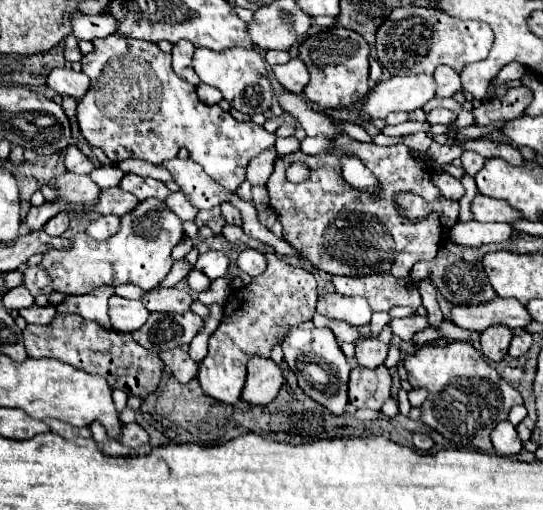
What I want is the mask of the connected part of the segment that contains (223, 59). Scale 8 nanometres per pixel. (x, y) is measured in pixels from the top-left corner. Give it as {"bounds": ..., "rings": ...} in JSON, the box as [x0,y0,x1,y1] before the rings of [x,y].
{"bounds":[193,48,275,116],"rings":[[[197,48],[193,56],[193,70],[197,72],[203,84],[221,90],[223,98],[231,106],[235,100],[235,110],[245,112],[249,116],[257,112],[267,112],[275,100],[275,90],[271,86],[271,80],[265,76],[265,60],[255,50],[227,48],[225,52],[215,52],[209,48]]]}

